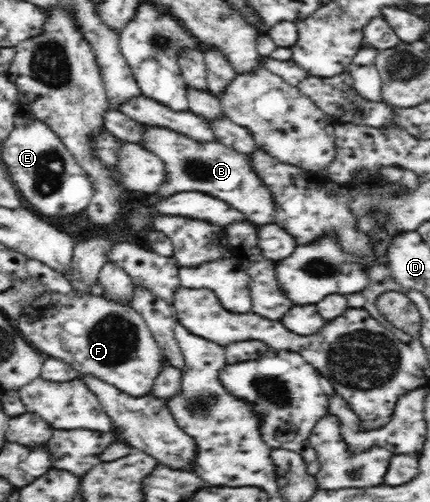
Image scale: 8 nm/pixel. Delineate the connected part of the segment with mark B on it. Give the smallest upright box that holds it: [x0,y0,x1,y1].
[143,125,274,224]

